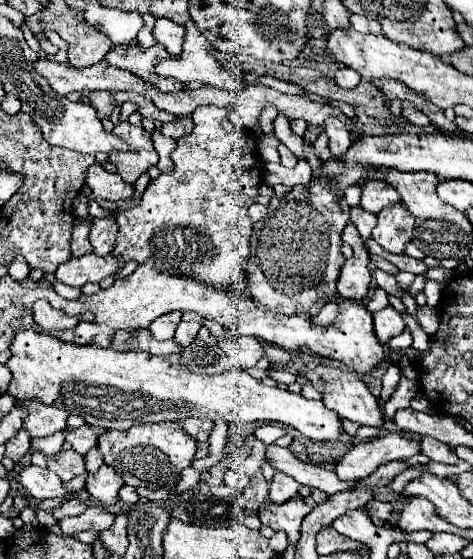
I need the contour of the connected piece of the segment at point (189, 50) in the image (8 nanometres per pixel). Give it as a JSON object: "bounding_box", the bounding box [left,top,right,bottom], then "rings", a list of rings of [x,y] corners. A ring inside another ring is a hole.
{"bounding_box":[156,21,244,90],"rings":[[[193,21],[187,23],[185,30],[182,54],[172,60],[162,60],[156,68],[158,74],[172,76],[182,82],[198,80],[214,88],[226,88],[226,90],[234,90],[244,84],[234,76],[228,76],[228,72],[218,64],[218,60],[208,54],[212,44],[204,40],[204,36],[200,36],[200,32],[194,28]]]}

